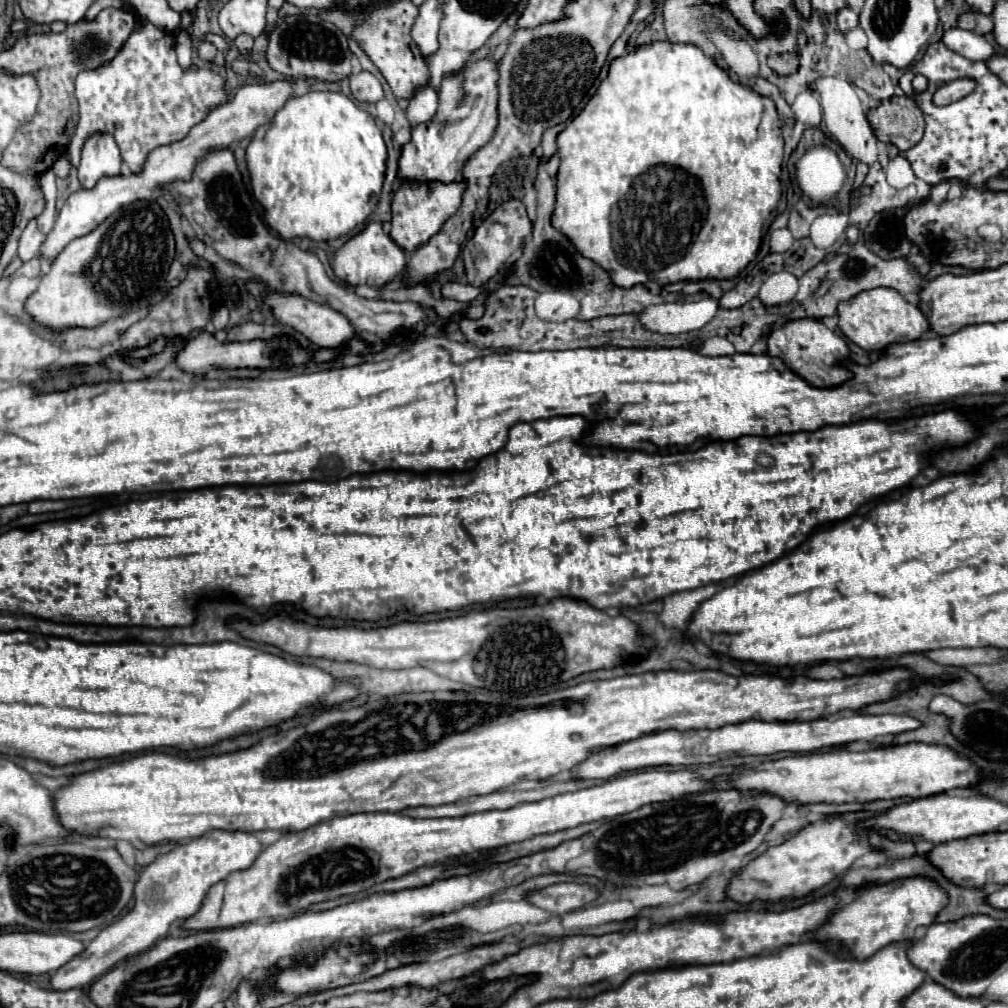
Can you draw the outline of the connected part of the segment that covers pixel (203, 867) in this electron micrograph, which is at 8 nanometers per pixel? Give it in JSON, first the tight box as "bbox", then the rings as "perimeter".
{"bbox":[49,830,263,992],"perimeter":[[[211,830],[197,840],[183,842],[171,852],[157,856],[141,870],[139,882],[135,886],[135,908],[121,920],[103,928],[99,936],[87,944],[85,952],[59,968],[59,972],[51,976],[49,988],[57,992],[69,988],[87,988],[115,964],[149,950],[157,940],[167,936],[167,930],[175,920],[185,920],[199,912],[213,884],[225,880],[231,872],[251,868],[261,854],[261,848],[263,844],[251,832]]]}

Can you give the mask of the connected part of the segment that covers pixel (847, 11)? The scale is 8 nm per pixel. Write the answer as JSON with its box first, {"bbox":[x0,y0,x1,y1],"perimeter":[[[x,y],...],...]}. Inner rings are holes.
{"bbox":[837,8,859,32],"perimeter":[[[841,8],[837,12],[837,26],[841,32],[849,32],[859,26],[859,16],[851,8]]]}

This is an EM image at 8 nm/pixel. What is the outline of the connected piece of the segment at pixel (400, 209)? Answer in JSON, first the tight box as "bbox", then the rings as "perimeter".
{"bbox":[389,182,465,252],"perimeter":[[[403,182],[397,192],[393,194],[393,220],[391,220],[391,230],[389,236],[403,248],[405,252],[411,252],[425,244],[435,232],[441,230],[445,220],[449,220],[459,204],[461,204],[461,194],[465,190],[463,182],[453,182],[453,184],[441,184],[441,182],[429,182],[429,184],[407,184]]]}

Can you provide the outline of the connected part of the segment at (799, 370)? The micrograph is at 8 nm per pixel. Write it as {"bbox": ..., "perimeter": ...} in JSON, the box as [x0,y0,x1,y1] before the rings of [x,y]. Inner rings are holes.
{"bbox":[767,318,851,388],"perimeter":[[[799,318],[781,324],[779,328],[771,330],[767,336],[767,354],[781,358],[795,374],[805,378],[809,384],[819,388],[839,386],[851,378],[851,372],[839,368],[839,360],[847,358],[847,344],[841,336],[829,330],[821,320],[815,318]]]}

